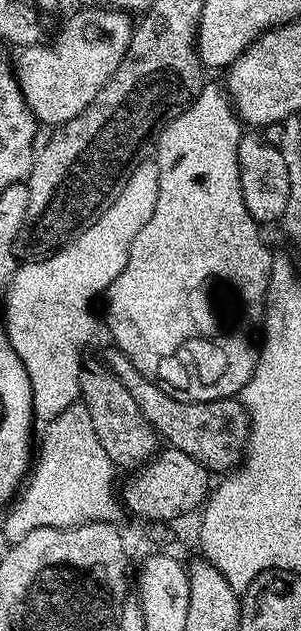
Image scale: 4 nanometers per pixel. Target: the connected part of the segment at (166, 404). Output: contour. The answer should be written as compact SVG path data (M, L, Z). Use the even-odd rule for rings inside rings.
M109 347L104 360L107 371L112 372L126 386L130 398L138 402L142 414L156 431L157 437L167 447L182 450L182 454L190 454L194 462L202 462L209 473L227 474L243 461L248 447L248 412L239 399L211 400L210 402L186 402L178 398L170 398L166 390L162 390L126 354L119 348ZM165 440L165 441L164 441Z

